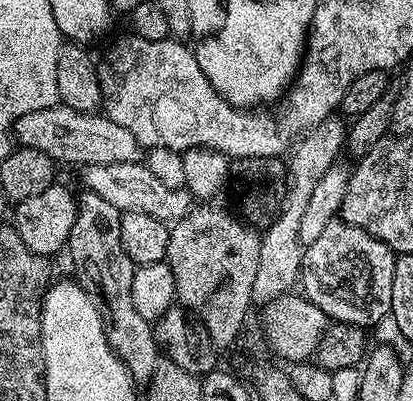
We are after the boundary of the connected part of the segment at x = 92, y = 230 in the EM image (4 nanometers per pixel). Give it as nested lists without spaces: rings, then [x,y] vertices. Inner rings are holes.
[[[87,189],[81,192],[76,200],[77,216],[67,242],[74,257],[75,282],[98,300],[106,341],[110,341],[114,353],[124,362],[133,380],[140,385],[147,384],[158,358],[156,333],[153,324],[138,313],[130,297],[130,284],[134,281],[137,264],[133,263],[126,249],[122,249],[122,212],[95,192]]]

